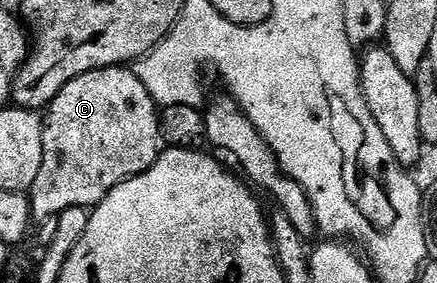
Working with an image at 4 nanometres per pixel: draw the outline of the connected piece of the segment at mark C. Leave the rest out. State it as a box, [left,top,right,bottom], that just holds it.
[29,67,161,221]

